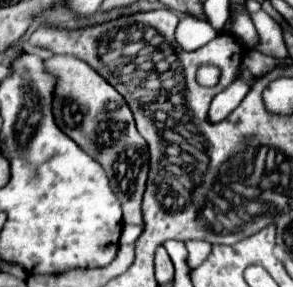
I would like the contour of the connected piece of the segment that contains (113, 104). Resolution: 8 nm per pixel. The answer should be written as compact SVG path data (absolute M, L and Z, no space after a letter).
M71 54L53 56L45 62L45 66L47 70L51 70L51 74L57 76L53 102L59 128L105 168L111 180L111 188L123 206L123 220L143 226L141 200L149 176L149 148L135 128L135 120L127 102L113 86L109 86L109 82L101 74L97 74L87 62Z

